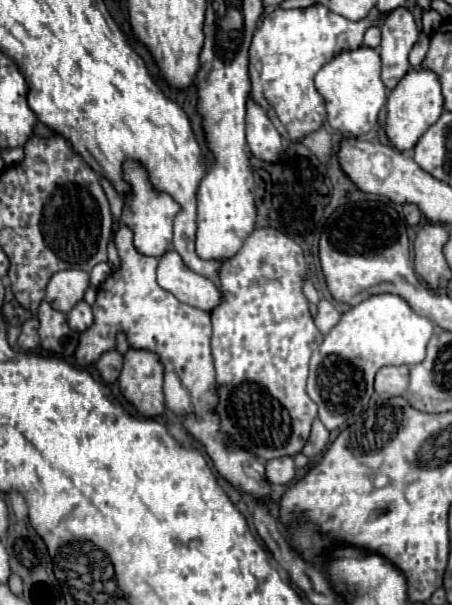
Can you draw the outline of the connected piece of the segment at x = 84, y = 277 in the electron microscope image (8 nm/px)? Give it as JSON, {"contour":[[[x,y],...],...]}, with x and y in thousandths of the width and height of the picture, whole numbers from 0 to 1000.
{"contour":[[[175,445],[126,448],[104,468],[100,498],[117,511],[135,517],[153,517],[162,504],[184,494],[184,484],[192,481],[192,474],[197,474],[197,451]]]}

